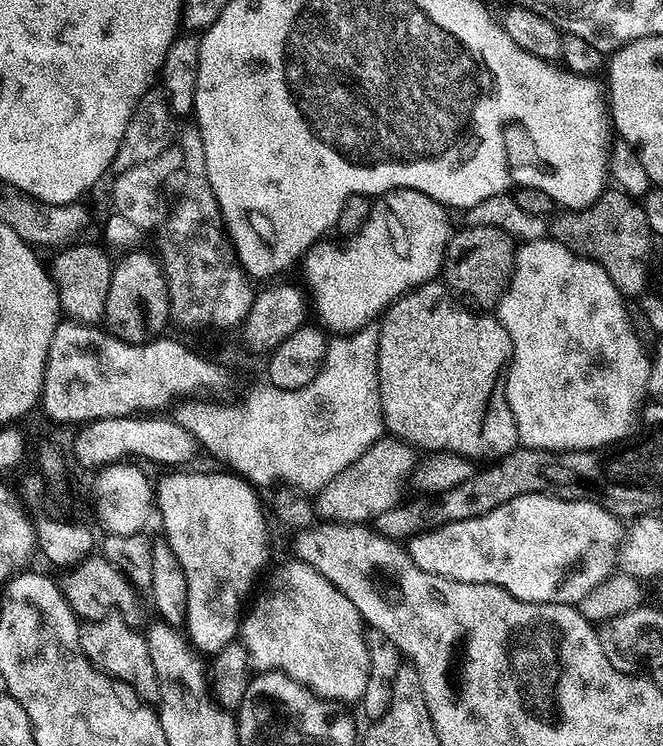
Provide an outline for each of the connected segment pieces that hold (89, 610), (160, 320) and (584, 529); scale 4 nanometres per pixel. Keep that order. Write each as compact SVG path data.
M91 554L71 569L70 574L62 580L62 591L66 602L72 607L72 613L81 621L107 621L116 617L129 627L140 630L144 624L144 604L139 600L137 589L133 588L118 569L104 560L103 555Z
M133 250L123 253L112 265L110 290L106 298L103 323L107 331L127 344L145 344L147 340L155 340L167 324L170 324L170 309L168 307L168 280L164 276L164 266L155 255L148 252Z
M526 494L478 518L448 522L419 532L407 541L406 551L414 566L426 570L426 574L438 574L454 582L498 586L522 602L576 606L590 594L590 590L594 590L594 586L617 571L625 536L625 525L616 515L592 500L563 500L547 494Z

